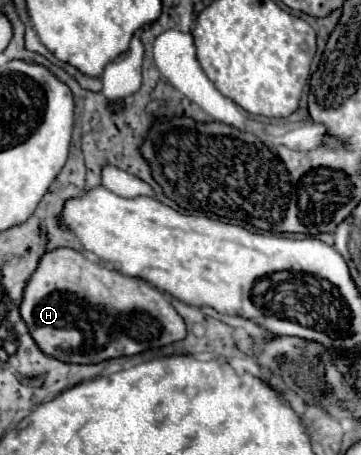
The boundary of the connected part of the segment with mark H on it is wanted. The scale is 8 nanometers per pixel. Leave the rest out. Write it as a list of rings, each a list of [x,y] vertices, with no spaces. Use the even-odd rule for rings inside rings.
[[[58,248],[42,256],[34,276],[28,280],[20,312],[42,352],[74,364],[96,364],[108,358],[138,354],[150,348],[162,348],[186,336],[184,320],[172,308],[168,294],[162,294],[140,278],[108,270],[74,248]]]

